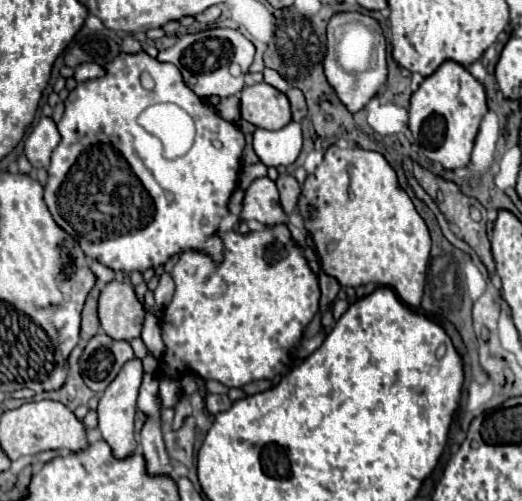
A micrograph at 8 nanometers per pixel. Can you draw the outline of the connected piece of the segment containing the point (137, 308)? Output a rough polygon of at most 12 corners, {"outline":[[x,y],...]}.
{"outline":[[130,281],[102,287],[98,317],[106,335],[140,337],[146,309]]}

